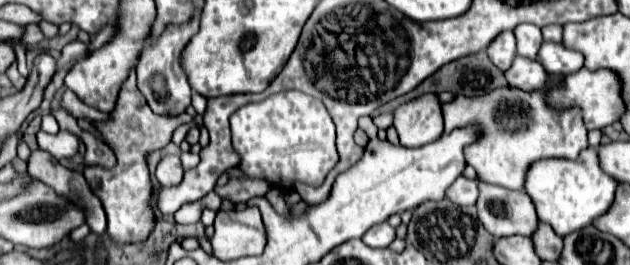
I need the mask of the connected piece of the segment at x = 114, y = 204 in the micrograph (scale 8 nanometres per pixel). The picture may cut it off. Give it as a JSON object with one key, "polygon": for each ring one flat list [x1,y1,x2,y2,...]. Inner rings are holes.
{"polygon":[[132,72,128,80,122,84,116,108,112,112,110,122,100,122,96,128,102,132,104,142,114,148,114,154,118,158,118,164,112,170,104,170,98,166,90,166,84,170,84,178,90,184,92,192,100,198,106,218,108,218,108,228,106,234,110,240,120,242,120,244,136,244,136,242,146,242,150,232,154,230,156,216,150,206,152,200,152,180,146,164,146,152,152,148,164,148,174,132,174,124,170,116,160,116,150,110,146,104,144,96,136,88,136,74]]}

